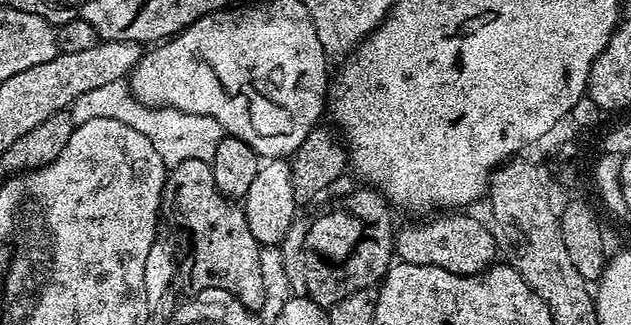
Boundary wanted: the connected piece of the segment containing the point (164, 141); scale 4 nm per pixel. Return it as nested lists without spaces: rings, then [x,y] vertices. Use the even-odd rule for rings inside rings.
[[[124,81],[104,84],[103,87],[79,95],[72,103],[71,109],[72,117],[78,123],[92,118],[106,118],[136,127],[140,134],[145,134],[153,141],[157,150],[165,150],[165,154],[169,154],[169,150],[173,150],[177,142],[189,142],[189,134],[201,134],[201,130],[193,130],[193,126],[189,126],[189,122],[197,122],[197,115],[168,108],[146,108],[137,101],[137,97]]]

